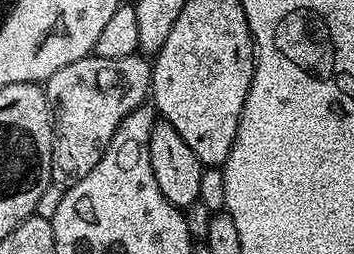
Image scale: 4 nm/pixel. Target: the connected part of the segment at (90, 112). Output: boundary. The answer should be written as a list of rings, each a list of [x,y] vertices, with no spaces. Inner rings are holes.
[[[92,52],[86,58],[73,60],[73,64],[65,64],[65,68],[53,72],[53,76],[47,79],[45,89],[47,98],[51,102],[51,117],[55,124],[55,143],[51,146],[51,181],[54,185],[64,188],[75,186],[81,180],[85,180],[85,176],[89,176],[89,172],[93,172],[93,168],[97,168],[97,160],[101,160],[101,156],[105,156],[105,148],[109,148],[109,140],[113,140],[113,132],[117,132],[121,120],[125,120],[125,116],[129,116],[129,112],[133,112],[148,101],[149,87],[151,85],[151,67],[152,63],[139,52],[125,56],[121,60],[105,60]]]

